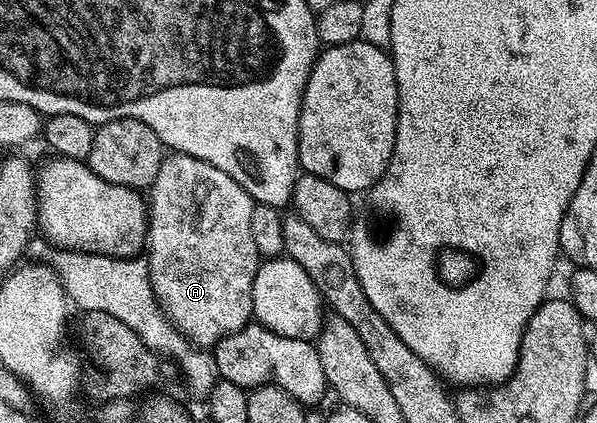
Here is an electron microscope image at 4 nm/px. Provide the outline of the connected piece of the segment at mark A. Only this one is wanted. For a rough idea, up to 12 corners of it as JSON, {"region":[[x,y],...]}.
{"region":[[179,152],[150,187],[169,322],[215,347],[253,321],[250,195]]}

